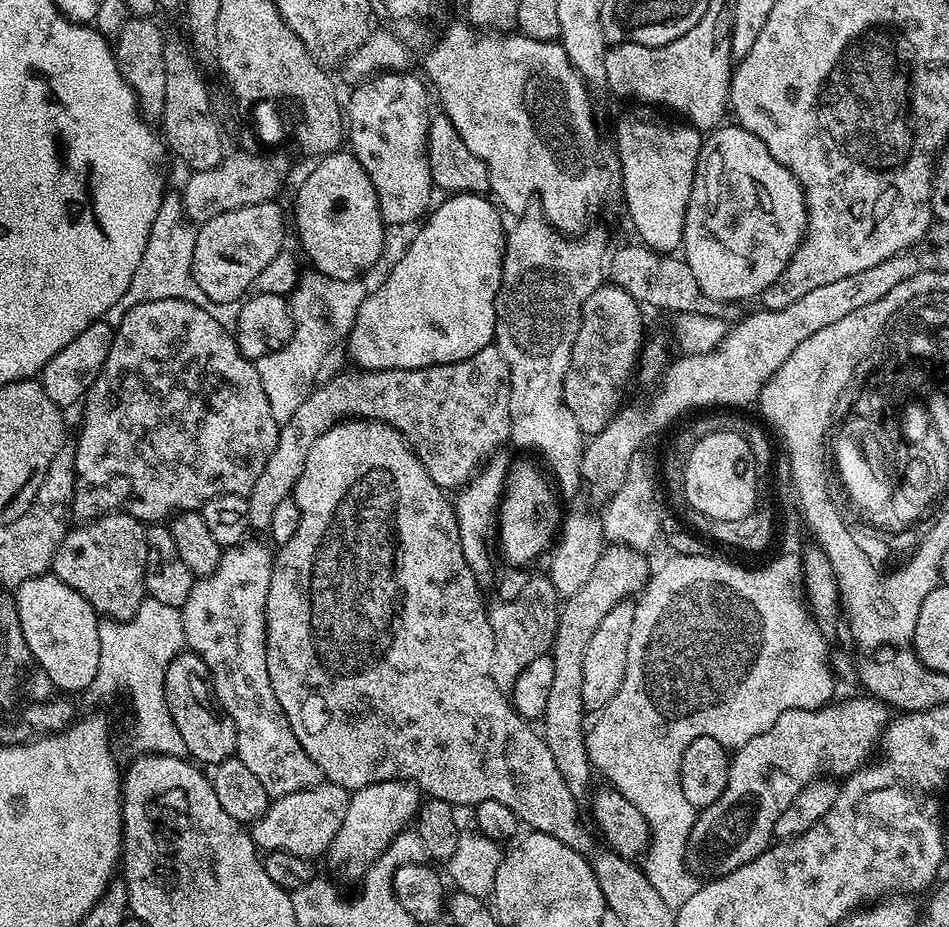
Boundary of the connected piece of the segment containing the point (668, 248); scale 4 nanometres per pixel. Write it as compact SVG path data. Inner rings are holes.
M624 116L616 124L614 151L620 158L620 191L622 201L628 207L632 228L637 232L639 243L661 254L672 254L683 245L686 210L700 161L701 129L687 122L667 124L664 120L651 120L648 116Z

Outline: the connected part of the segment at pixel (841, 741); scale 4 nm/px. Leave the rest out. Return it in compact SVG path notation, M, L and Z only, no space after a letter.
M861 695L822 708L786 710L786 714L778 714L778 722L770 730L735 749L722 798L699 809L688 835L686 864L695 875L725 876L758 858L773 843L774 822L794 802L798 790L825 774L847 778L864 767L890 723L890 708L872 695Z

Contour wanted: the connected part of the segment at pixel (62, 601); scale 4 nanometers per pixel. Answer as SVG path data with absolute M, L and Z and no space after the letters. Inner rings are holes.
M54 574L35 576L22 582L15 589L14 601L26 646L32 651L39 671L49 676L49 685L61 688L64 694L91 689L94 678L100 673L100 620L90 602Z

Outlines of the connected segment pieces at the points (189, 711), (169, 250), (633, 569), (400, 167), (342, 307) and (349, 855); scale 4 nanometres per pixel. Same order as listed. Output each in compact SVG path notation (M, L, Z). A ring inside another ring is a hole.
M185 650L172 659L166 670L164 693L168 709L174 718L174 726L178 726L178 734L182 734L182 742L186 742L188 756L201 765L215 766L226 758L235 756L236 731L232 719L216 703L209 680L206 662L202 662L202 658L195 656L191 650Z
M165 191L162 202L158 206L158 214L154 218L154 226L150 226L150 238L146 242L146 250L142 250L142 262L138 262L138 270L134 270L134 278L130 278L130 286L114 306L110 306L106 317L109 324L115 326L142 302L154 302L174 298L185 300L202 310L211 312L213 318L228 324L237 320L237 312L241 303L234 301L226 304L213 304L206 294L194 282L192 263L194 262L194 242L196 241L196 228L191 220L184 215L184 197L179 191Z
M623 546L605 547L604 553L598 558L598 566L594 566L594 574L590 574L586 586L578 590L578 594L567 597L560 608L560 621L556 623L554 642L558 644L558 662L562 664L562 648L586 648L586 642L594 638L594 630L598 630L598 622L618 606L618 602L632 600L644 591L648 583L650 567L649 557L635 548Z
M408 70L378 72L361 79L352 97L346 100L346 140L349 145L352 143L352 155L358 158L374 186L380 217L388 226L415 225L434 204L428 157L430 92L425 81L412 74Z
M315 270L305 271L299 277L288 300L293 318L290 342L286 347L272 351L254 362L277 419L287 419L302 406L316 387L320 370L332 346L338 340L342 342L347 339L357 320L358 310L370 291L362 281L360 278L334 279ZM327 315L328 319L324 318Z
M387 780L355 789L348 797L346 818L342 818L342 830L334 838L326 853L327 859L336 864L349 864L357 870L372 863L387 850L388 845L409 827L422 803L422 793L415 784L406 780Z

